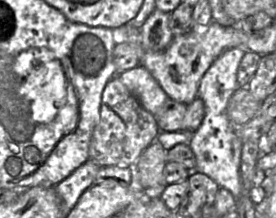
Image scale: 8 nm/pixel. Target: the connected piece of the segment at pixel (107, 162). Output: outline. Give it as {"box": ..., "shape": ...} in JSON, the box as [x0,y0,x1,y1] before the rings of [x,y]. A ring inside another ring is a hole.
{"box":[88,76,160,167],"shape":[[[114,76],[102,93],[99,121],[90,139],[88,160],[100,167],[129,167],[137,162],[142,152],[156,140],[160,132],[154,115],[143,108],[118,76]]]}

